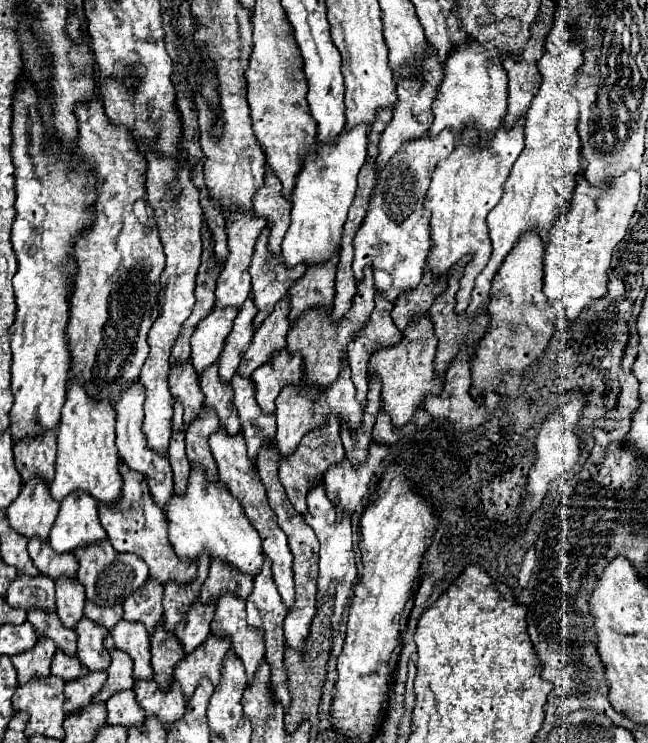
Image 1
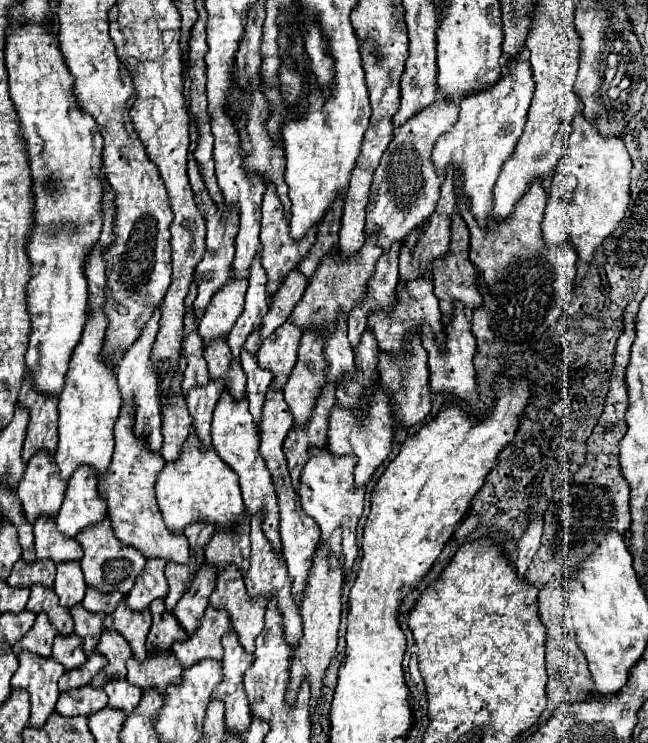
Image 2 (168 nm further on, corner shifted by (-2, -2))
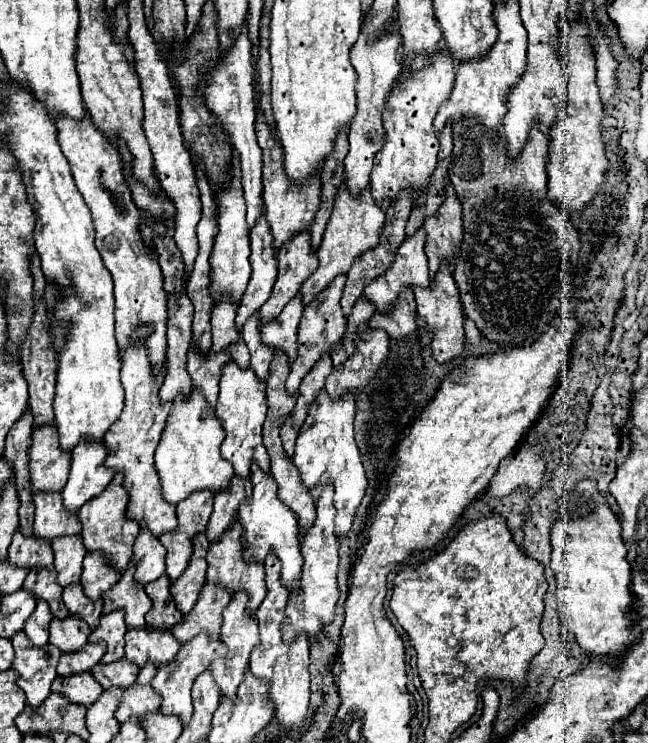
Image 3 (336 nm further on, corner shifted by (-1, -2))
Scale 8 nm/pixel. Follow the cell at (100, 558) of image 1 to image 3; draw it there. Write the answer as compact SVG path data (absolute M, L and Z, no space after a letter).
M115 475L109 487L105 487L105 491L97 495L97 499L91 499L79 511L79 521L83 525L83 545L87 547L87 551L103 551L105 557L111 559L121 573L127 569L133 557L133 543L139 535L137 523L133 523L133 519L125 515L125 503L129 503L129 499L125 499L125 487L121 487L121 475Z

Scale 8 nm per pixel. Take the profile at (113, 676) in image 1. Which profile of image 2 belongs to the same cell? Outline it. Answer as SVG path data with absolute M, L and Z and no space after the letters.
M104 631L96 651L108 659L108 665L92 679L90 685L104 687L110 679L122 679L126 675L126 661L132 657L132 651L122 635L116 631Z

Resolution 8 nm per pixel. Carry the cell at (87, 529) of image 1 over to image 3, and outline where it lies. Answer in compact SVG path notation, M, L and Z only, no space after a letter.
M77 443L77 449L71 451L69 481L61 491L65 509L79 511L81 505L87 503L89 499L97 497L111 483L111 479L113 479L113 471L109 471L109 467L105 467L105 447L101 447L101 443Z

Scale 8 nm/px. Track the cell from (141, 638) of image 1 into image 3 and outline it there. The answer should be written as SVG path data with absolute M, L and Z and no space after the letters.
M133 559L125 569L125 575L103 595L103 611L123 609L127 627L145 627L145 613L151 609L151 599L139 583L133 579Z

